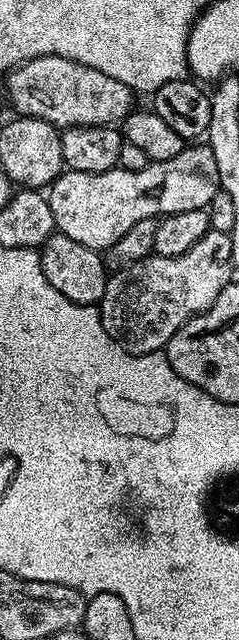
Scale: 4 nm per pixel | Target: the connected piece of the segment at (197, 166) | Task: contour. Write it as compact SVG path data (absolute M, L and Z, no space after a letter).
M187 144L184 145L181 152L177 152L177 156L173 156L173 160L161 160L160 162L148 162L145 168L140 170L124 170L116 168L109 172L77 172L76 170L64 169L63 173L51 183L46 191L47 203L53 212L53 220L55 221L55 229L60 234L69 236L69 240L77 240L77 244L85 244L85 248L105 252L113 244L117 244L117 240L121 240L121 236L125 236L125 232L129 232L129 228L133 228L133 224L138 224L141 220L156 220L165 214L176 214L177 212L193 212L194 210L207 210L213 196L219 188L219 177L217 176L217 164L213 157L213 152L205 144Z

